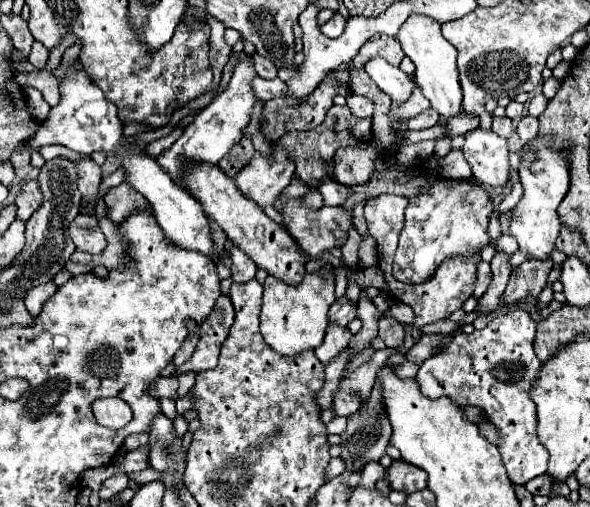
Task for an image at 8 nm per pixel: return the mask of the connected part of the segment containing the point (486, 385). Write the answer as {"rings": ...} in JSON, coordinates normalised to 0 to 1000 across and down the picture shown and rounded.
{"rings":[[[873,611],[842,623],[819,651],[802,651],[798,659],[775,655],[747,698],[714,718],[703,742],[727,785],[758,781],[778,801],[808,801],[822,813],[846,848],[846,892],[869,955],[890,955],[924,935],[931,911],[931,892],[910,864],[910,805],[897,781],[900,753],[917,726],[917,710],[903,694],[907,643],[897,615]]]}

